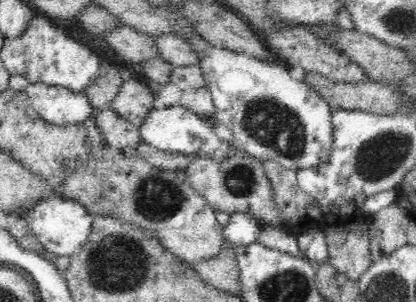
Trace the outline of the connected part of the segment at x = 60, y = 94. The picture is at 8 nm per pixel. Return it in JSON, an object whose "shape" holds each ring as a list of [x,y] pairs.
{"shape":[[[30,82],[25,91],[35,112],[49,125],[84,124],[97,113],[83,92],[37,82]]]}

